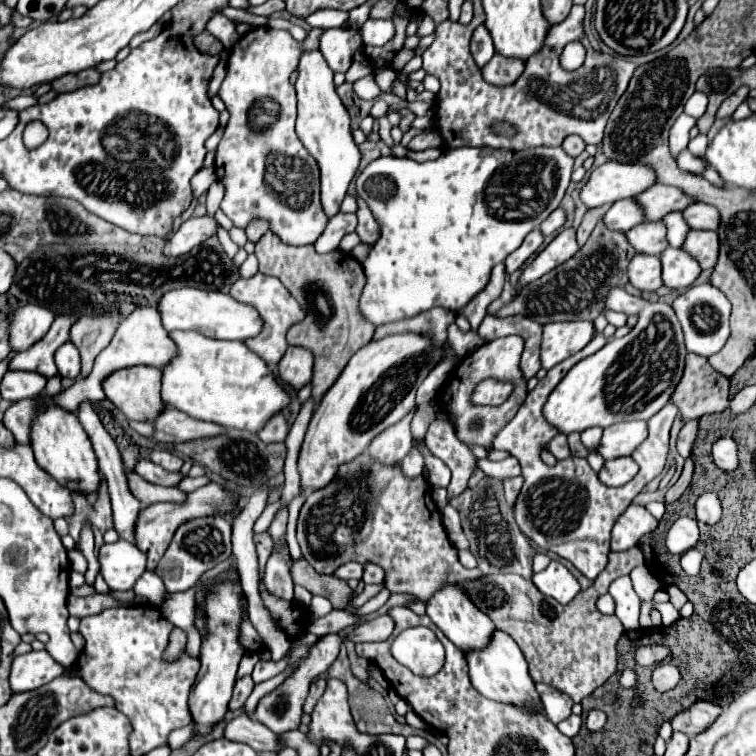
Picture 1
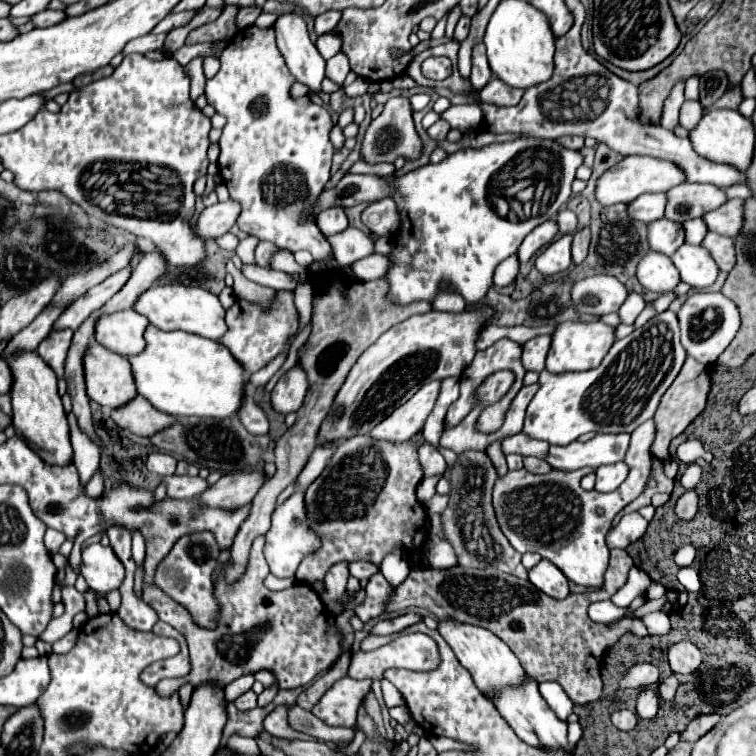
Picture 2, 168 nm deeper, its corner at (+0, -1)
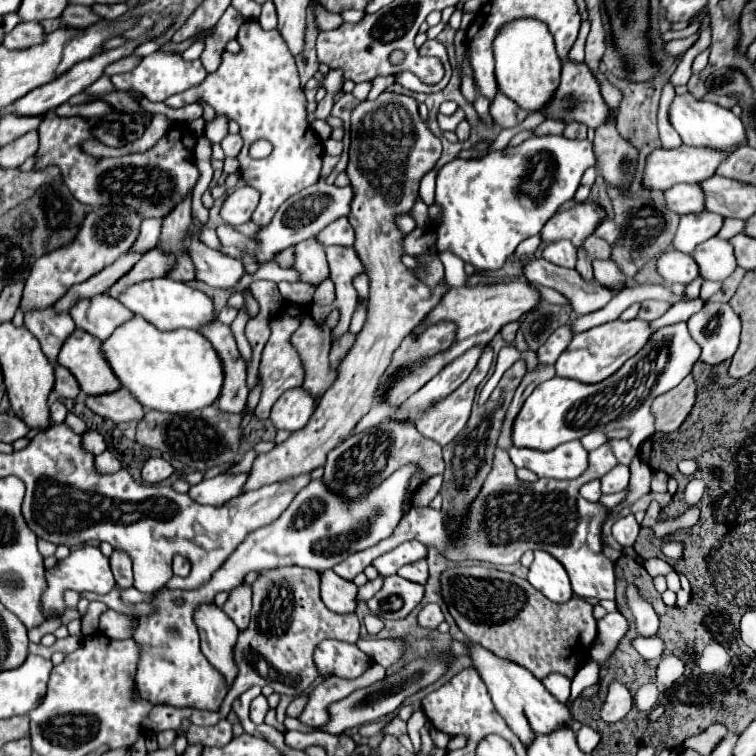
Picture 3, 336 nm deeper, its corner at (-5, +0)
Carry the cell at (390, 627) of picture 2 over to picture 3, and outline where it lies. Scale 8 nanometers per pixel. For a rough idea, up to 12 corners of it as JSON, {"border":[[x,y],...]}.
{"border":[[425,605],[417,625],[435,629],[443,621],[439,605]]}

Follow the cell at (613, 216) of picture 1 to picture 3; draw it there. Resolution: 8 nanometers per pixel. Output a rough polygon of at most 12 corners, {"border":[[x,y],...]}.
{"border":[[695,185],[665,191],[665,209],[677,215],[703,211]]}

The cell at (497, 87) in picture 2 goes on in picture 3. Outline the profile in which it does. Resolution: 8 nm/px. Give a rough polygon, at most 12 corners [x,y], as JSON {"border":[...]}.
{"border":[[495,95],[489,109],[495,123],[513,127],[529,113],[507,95]]}

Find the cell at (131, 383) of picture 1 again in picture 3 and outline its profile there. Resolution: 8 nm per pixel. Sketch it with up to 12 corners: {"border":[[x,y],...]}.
{"border":[[75,329],[59,353],[91,397],[121,389],[101,339]]}

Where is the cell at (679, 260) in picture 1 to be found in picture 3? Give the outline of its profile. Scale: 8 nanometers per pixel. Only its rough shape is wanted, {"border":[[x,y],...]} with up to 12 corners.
{"border":[[715,237],[691,257],[699,277],[725,281],[737,267],[729,241]]}

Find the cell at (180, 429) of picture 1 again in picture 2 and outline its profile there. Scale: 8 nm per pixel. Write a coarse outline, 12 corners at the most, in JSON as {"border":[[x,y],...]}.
{"border":[[144,396],[112,412],[112,420],[138,436],[152,436],[174,418]]}

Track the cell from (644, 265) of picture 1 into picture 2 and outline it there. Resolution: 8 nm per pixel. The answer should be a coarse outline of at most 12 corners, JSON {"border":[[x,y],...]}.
{"border":[[648,252],[636,272],[640,284],[656,294],[678,286],[672,260]]}

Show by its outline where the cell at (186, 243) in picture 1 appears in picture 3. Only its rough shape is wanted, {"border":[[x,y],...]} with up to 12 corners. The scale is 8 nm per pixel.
{"border":[[235,189],[221,207],[221,219],[231,227],[247,223],[259,193]]}

